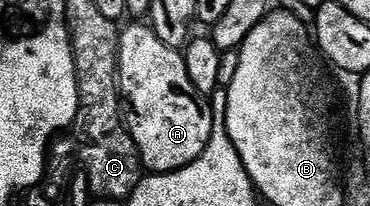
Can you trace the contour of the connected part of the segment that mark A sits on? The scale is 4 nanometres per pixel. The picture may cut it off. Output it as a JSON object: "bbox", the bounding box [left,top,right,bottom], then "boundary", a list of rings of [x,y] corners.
{"bbox":[117,21,215,175],"boundary":[[[133,21],[130,27],[120,28],[117,86],[127,108],[129,135],[135,141],[146,172],[166,175],[169,171],[177,171],[198,159],[203,149],[207,149],[215,122],[213,111],[205,104],[208,103],[206,96],[200,95],[195,85],[191,85],[184,54],[159,41],[152,26]]]}

